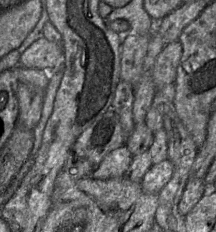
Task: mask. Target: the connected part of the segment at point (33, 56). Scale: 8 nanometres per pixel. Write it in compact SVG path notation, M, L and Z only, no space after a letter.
M42 37L22 53L18 66L28 69L52 70L63 53L63 44L50 42Z

